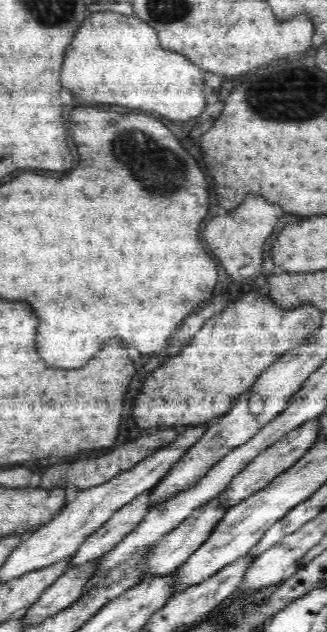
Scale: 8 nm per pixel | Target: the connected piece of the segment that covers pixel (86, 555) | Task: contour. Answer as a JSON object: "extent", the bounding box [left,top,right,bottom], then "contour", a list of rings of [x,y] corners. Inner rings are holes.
{"extent":[68,489,152,570],"contour":[[[152,489],[142,492],[130,503],[120,507],[104,525],[101,525],[72,555],[72,562],[68,570],[96,558],[104,556],[110,551],[122,537],[134,531],[134,527],[144,519],[144,515],[151,510],[150,495]]]}

